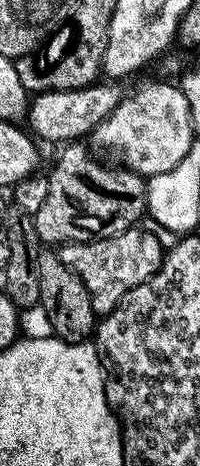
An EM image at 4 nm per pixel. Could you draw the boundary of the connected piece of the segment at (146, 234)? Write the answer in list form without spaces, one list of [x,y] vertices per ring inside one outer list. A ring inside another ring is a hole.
[[[133,227],[122,231],[122,235],[114,235],[101,241],[72,241],[68,245],[59,246],[58,252],[62,263],[66,263],[70,271],[74,271],[78,279],[82,279],[82,283],[86,283],[86,291],[90,291],[90,303],[97,315],[114,311],[114,307],[122,299],[122,295],[126,295],[126,291],[149,281],[160,270],[160,264],[164,262],[166,252],[164,244],[156,238],[151,228],[149,230],[140,228]]]

